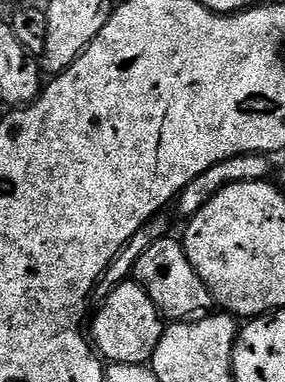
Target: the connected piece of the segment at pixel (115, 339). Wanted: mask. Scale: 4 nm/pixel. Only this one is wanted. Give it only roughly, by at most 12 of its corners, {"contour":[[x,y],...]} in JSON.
{"contour":[[119,284],[93,318],[106,363],[152,363],[166,323],[144,286]]}

